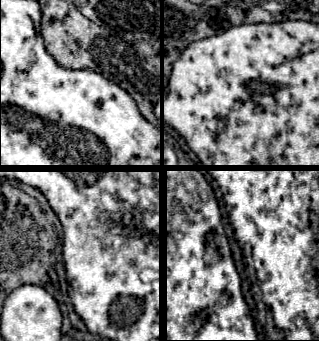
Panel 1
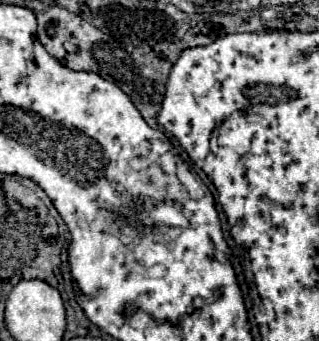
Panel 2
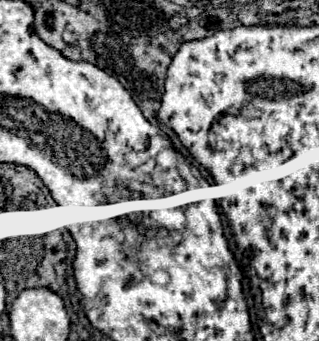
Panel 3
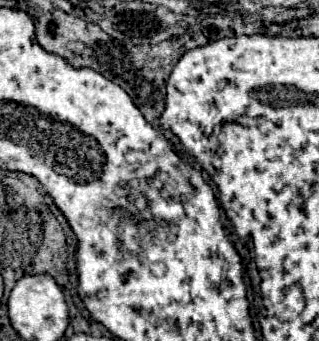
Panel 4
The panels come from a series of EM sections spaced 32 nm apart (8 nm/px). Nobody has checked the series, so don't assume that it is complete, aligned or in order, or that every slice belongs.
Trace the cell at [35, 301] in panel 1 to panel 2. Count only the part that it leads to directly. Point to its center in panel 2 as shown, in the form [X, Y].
[35, 316]

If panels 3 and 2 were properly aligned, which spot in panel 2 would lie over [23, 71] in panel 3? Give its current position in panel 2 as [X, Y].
[25, 79]

